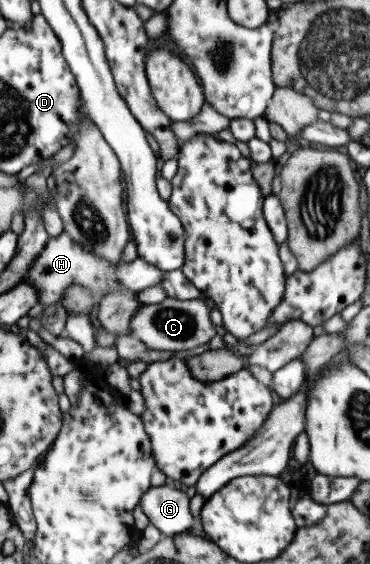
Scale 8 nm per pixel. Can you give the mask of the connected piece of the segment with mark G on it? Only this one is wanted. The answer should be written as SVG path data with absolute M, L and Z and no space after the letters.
M151 486L141 497L139 511L143 511L164 536L188 533L194 527L194 516L190 513L190 498L185 488Z

